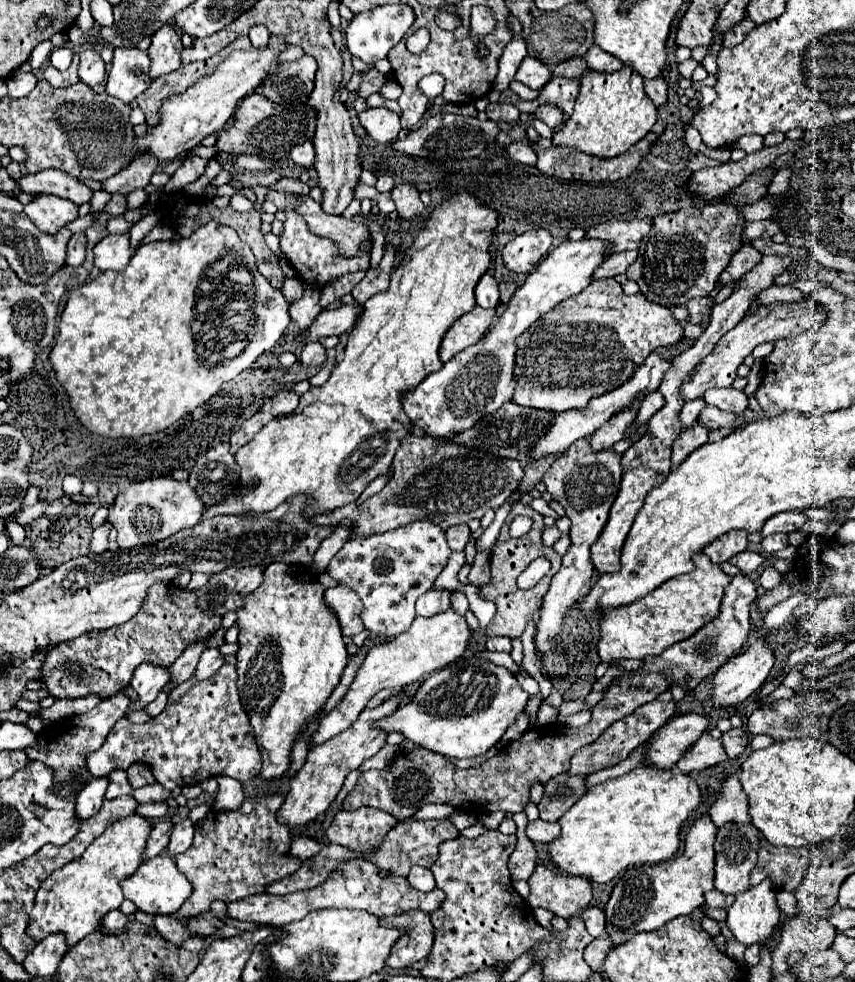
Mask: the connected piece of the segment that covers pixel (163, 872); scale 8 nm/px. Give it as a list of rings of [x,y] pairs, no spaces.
[[[166,853],[154,857],[154,859],[148,859],[144,861],[130,877],[126,877],[122,881],[122,891],[124,891],[124,897],[128,901],[132,901],[140,911],[146,911],[146,913],[152,913],[152,915],[170,915],[170,913],[176,913],[184,899],[190,897],[192,893],[192,885],[190,881],[178,871],[174,859]]]

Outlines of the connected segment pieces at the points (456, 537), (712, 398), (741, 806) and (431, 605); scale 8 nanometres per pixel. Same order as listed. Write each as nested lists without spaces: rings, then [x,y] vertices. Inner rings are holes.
[[[452,525],[446,531],[446,541],[448,541],[448,547],[452,551],[464,551],[464,547],[468,543],[468,537],[470,537],[468,525]]]
[[[722,387],[722,389],[714,389],[714,391],[706,391],[706,403],[716,405],[724,411],[732,411],[732,413],[740,413],[748,407],[748,397],[744,391],[738,391],[734,387]]]
[[[730,775],[724,785],[722,793],[716,799],[716,803],[710,807],[710,817],[716,827],[722,827],[726,823],[740,823],[750,825],[748,815],[748,797],[740,787],[740,781],[736,775]]]
[[[436,589],[426,591],[426,593],[420,595],[418,601],[416,601],[416,615],[432,617],[432,615],[436,615],[438,611],[444,611],[446,605],[450,605],[450,603],[448,603],[448,597],[450,597],[448,591],[436,591]]]

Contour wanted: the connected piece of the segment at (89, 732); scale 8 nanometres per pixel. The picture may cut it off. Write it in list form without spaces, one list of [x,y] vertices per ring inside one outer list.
[[[120,691],[118,695],[110,697],[110,699],[104,699],[102,703],[98,703],[94,709],[90,709],[88,713],[82,713],[82,715],[74,715],[74,717],[68,717],[68,719],[62,719],[62,721],[56,721],[56,723],[50,723],[46,725],[44,731],[38,733],[38,745],[34,747],[28,747],[26,753],[28,757],[34,761],[42,761],[46,763],[48,767],[54,769],[56,773],[56,781],[58,783],[64,783],[64,795],[72,793],[72,791],[80,791],[80,787],[68,787],[70,779],[74,773],[78,773],[82,777],[82,783],[88,783],[88,779],[92,777],[86,767],[84,767],[84,759],[86,759],[86,753],[92,753],[96,749],[100,749],[110,733],[110,729],[114,727],[114,723],[118,719],[122,719],[126,715],[130,707],[130,697]]]

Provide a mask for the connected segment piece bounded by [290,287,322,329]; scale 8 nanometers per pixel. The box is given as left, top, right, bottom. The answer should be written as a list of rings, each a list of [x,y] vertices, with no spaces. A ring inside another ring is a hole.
[[[312,287],[312,301],[290,303],[290,317],[300,329],[306,329],[312,323],[312,319],[318,317],[318,313],[322,311],[322,307],[318,303],[318,297],[320,297],[320,291],[316,287]]]

